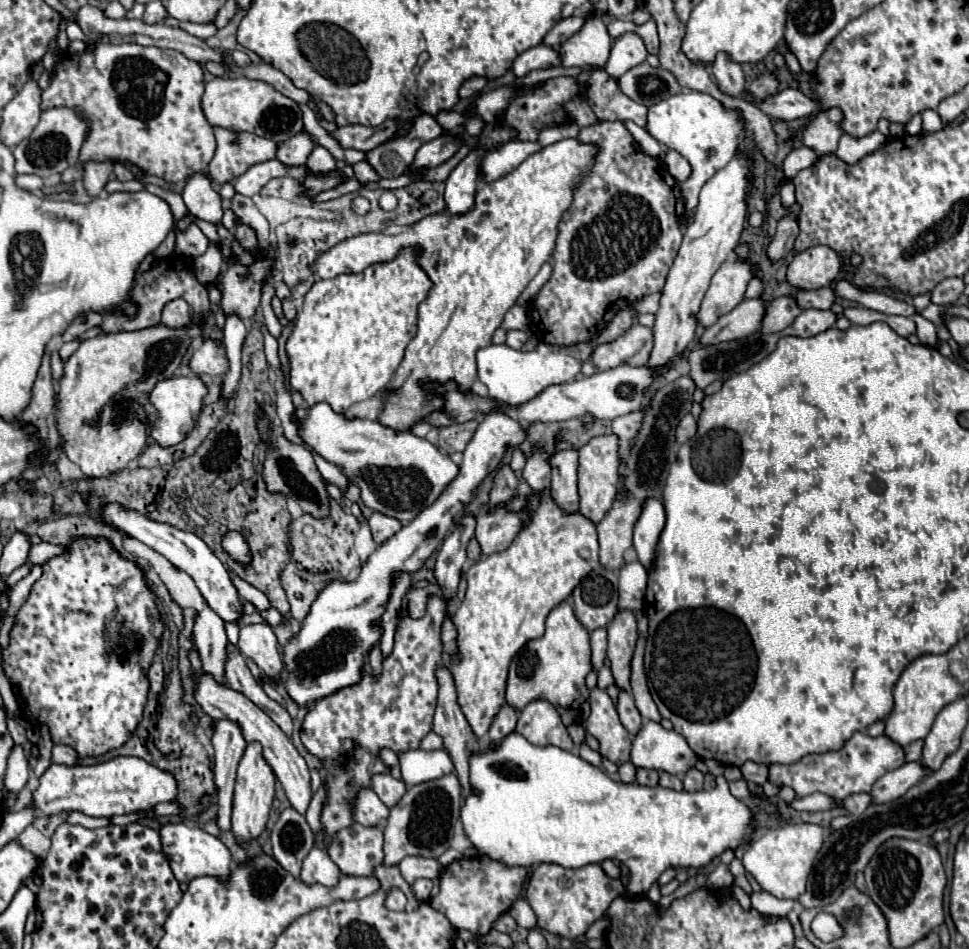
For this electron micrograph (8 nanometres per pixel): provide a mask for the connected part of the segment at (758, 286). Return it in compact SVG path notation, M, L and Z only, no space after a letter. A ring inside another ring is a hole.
M753 264L752 265L753 277L748 284L748 292L746 292L746 299L756 298L756 296L760 296L764 290L764 286L761 279L756 278L756 276L754 276L756 268L757 266Z

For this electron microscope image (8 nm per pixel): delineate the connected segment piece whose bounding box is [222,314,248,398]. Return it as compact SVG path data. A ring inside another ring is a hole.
M236 314L226 316L224 324L224 348L228 356L228 370L224 378L224 398L232 398L236 394L236 382L240 378L240 350L246 338L246 322Z

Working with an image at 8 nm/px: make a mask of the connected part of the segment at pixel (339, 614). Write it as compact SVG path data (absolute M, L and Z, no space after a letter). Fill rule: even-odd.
M494 410L494 414L484 414L474 432L474 438L464 450L460 474L448 484L442 496L432 506L422 510L418 518L402 526L398 534L388 538L362 564L356 582L332 582L318 594L308 616L304 618L302 628L284 646L282 660L286 664L286 670L282 672L280 682L296 704L312 704L314 700L328 696L338 688L352 686L360 680L360 670L368 662L368 652L382 636L382 628L374 624L382 616L388 602L390 576L400 570L416 572L424 564L424 560L440 548L452 528L456 514L462 512L464 504L472 500L476 486L486 478L488 472L500 466L506 448L518 446L522 440L524 432L516 420L506 418L506 414L502 414L500 410Z

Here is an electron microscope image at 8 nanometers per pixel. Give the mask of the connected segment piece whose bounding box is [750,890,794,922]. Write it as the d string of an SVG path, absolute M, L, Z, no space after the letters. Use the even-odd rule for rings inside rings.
M766 891L753 892L750 896L752 906L760 913L765 915L769 921L776 922L778 915L771 915L771 910L779 910L779 908L793 908L793 900L777 899Z

